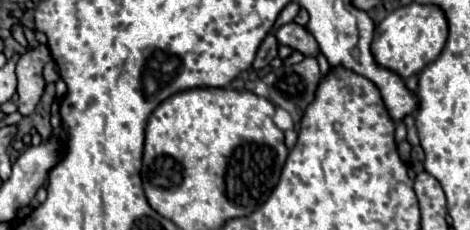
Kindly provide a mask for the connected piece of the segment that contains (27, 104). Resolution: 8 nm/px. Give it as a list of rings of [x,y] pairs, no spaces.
[[[38,46],[36,50],[30,50],[22,54],[16,62],[16,76],[18,76],[18,112],[22,116],[30,116],[34,112],[34,106],[40,102],[40,96],[44,92],[44,78],[42,68],[50,60],[50,52],[46,46]]]

